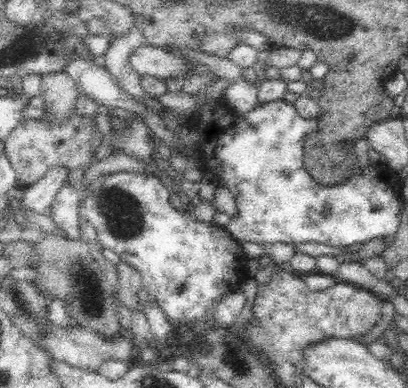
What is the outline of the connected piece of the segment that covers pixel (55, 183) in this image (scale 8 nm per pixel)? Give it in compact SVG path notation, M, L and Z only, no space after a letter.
M63 166L49 169L41 179L25 188L20 211L24 211L25 214L27 210L45 214L71 172L69 168Z

